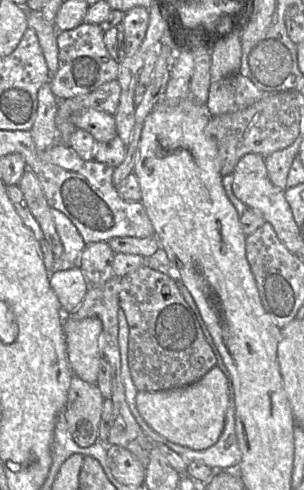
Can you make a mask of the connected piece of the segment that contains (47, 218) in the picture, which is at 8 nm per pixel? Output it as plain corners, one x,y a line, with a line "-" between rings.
26,169
18,186
24,195
30,211
38,221
53,251
55,260
59,259
64,252
64,247
56,230
51,213
52,207
47,201
39,179
31,169

